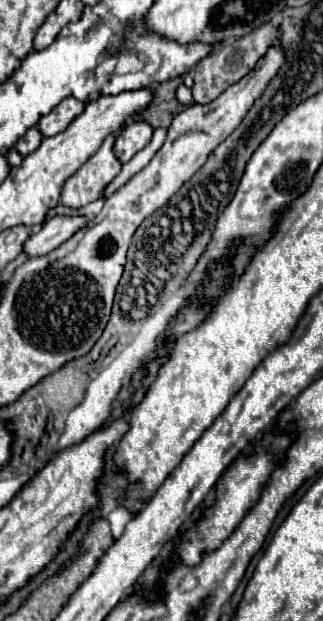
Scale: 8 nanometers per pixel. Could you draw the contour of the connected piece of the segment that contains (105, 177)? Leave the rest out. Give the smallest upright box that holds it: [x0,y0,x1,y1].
[61,134,121,208]

